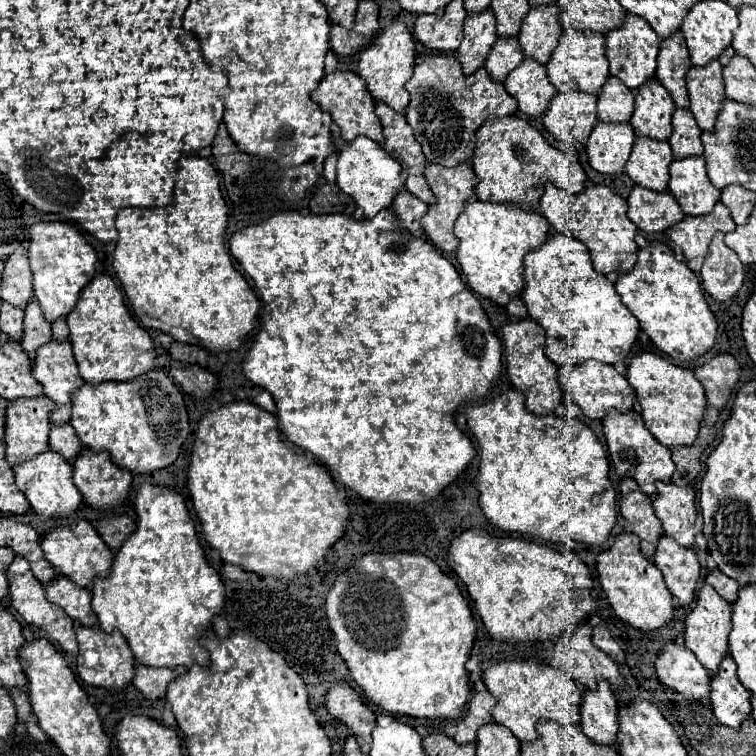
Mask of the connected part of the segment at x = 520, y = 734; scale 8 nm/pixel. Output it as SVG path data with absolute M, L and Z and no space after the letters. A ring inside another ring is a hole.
M503 660L491 664L483 672L483 682L497 700L493 708L493 720L507 726L519 738L519 742L537 738L535 722L539 722L541 718L571 726L579 724L581 688L577 686L577 682L569 680L567 674L557 666L545 666L537 660Z

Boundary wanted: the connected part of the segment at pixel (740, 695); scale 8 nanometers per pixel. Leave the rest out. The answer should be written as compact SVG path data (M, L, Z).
M727 654L717 668L717 676L711 678L711 706L717 720L725 726L737 728L751 714L749 690L741 686L737 678L737 666Z

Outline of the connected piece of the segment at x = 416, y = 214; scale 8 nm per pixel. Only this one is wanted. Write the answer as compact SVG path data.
M401 190L397 194L397 198L393 200L393 212L401 218L403 226L411 234L415 234L415 236L421 234L423 236L423 228L419 224L419 218L421 218L421 214L427 212L427 204L425 202L421 202L417 196L409 194L407 190Z

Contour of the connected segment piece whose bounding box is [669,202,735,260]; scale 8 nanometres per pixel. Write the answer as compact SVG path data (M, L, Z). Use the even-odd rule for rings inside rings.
M717 202L711 214L703 216L685 216L677 226L669 228L671 242L685 254L685 260L705 256L707 246L717 230L731 232L735 222L729 214L729 208L723 202Z

